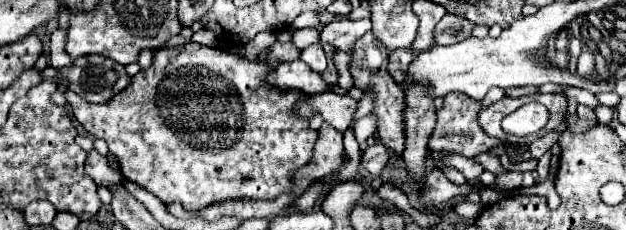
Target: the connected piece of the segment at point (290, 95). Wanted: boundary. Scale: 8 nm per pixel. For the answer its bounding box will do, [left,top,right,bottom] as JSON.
[64,42,318,212]

